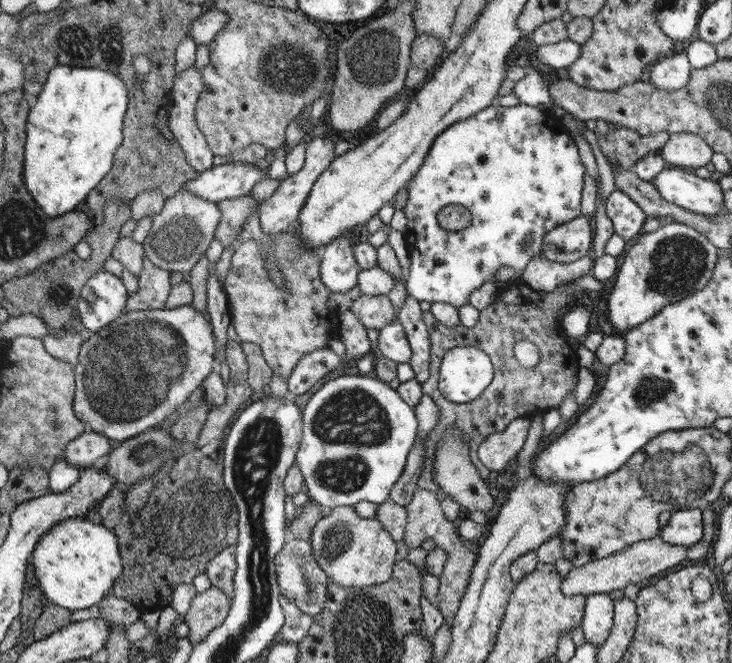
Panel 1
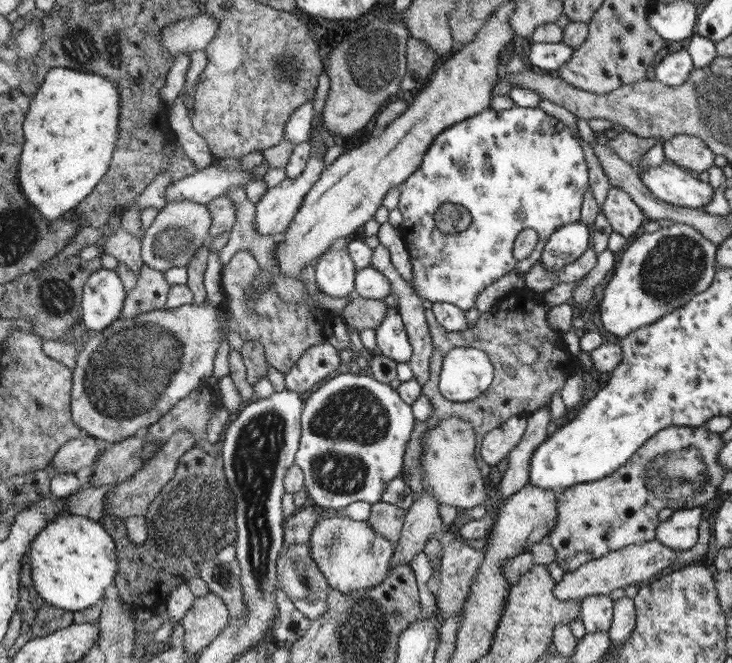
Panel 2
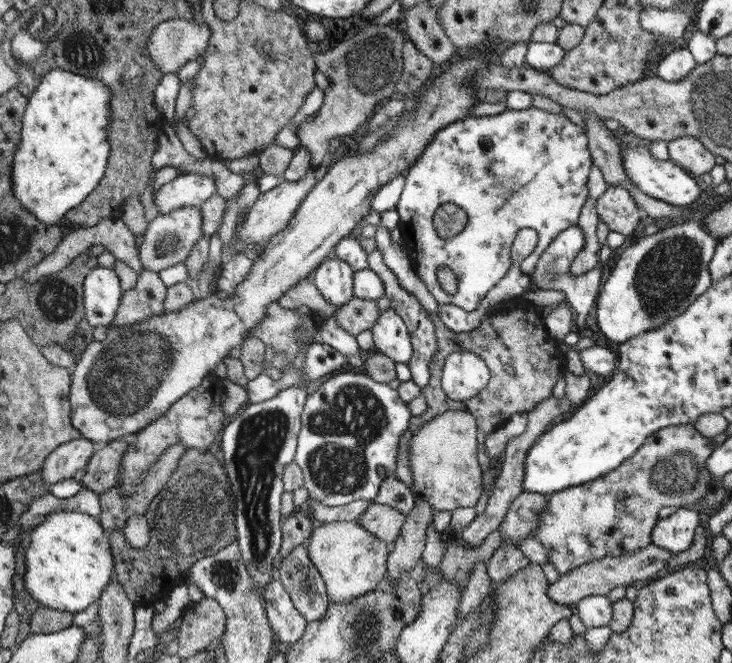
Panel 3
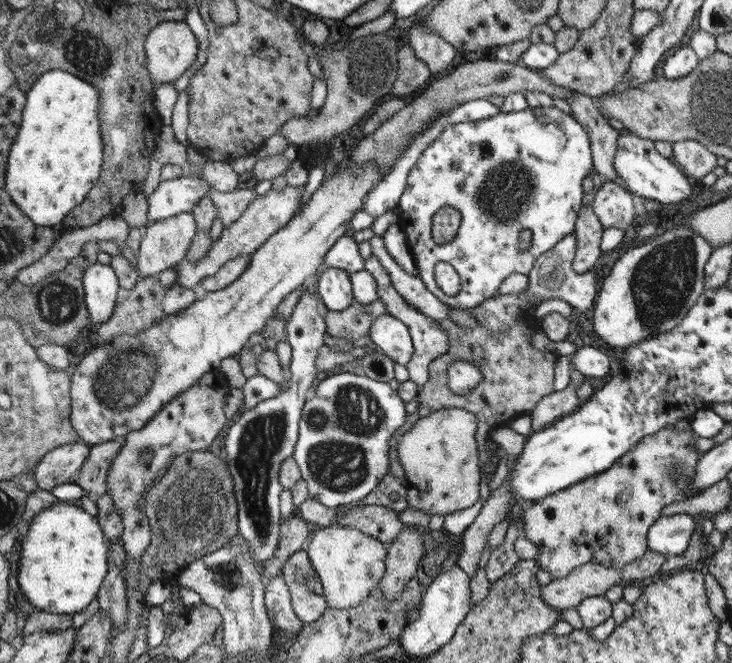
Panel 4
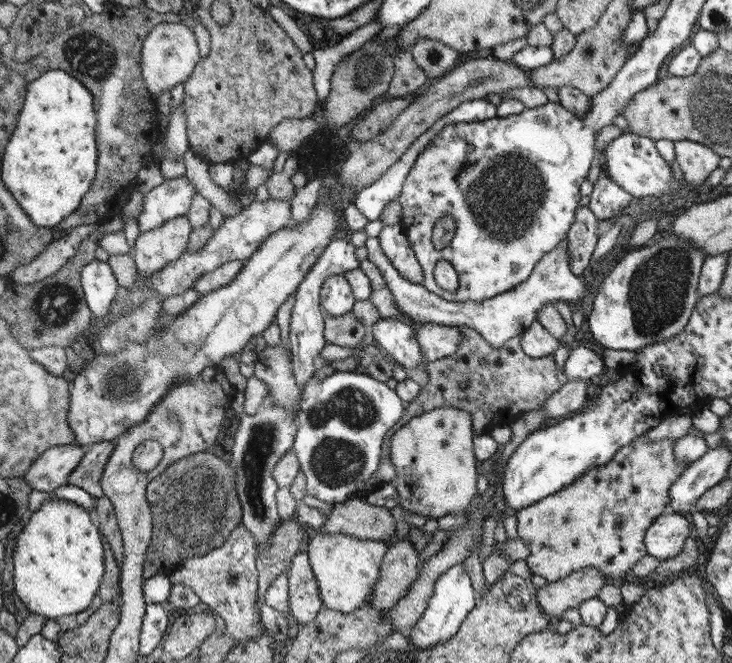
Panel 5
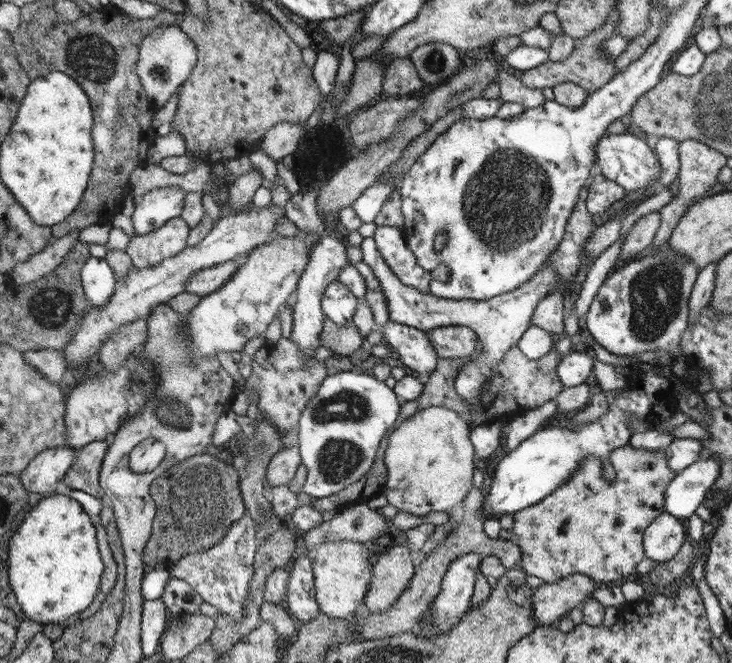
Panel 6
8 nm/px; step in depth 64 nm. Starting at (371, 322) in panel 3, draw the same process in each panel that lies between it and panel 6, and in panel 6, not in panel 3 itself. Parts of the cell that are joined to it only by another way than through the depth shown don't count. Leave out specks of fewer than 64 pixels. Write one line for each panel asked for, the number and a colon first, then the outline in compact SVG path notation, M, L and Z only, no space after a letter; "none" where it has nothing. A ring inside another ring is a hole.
4: M351 302L349 308L345 310L335 310L335 312L327 312L325 314L325 330L333 336L341 336L347 340L357 340L363 334L369 334L369 328L373 324L373 318L367 314L365 306L369 304L359 304L359 302Z
5: M353 312L333 316L327 314L325 318L325 340L327 344L337 344L337 346L355 346L363 338L365 326L353 316Z
6: M325 318L323 332L321 332L321 346L327 346L339 352L341 356L353 358L353 352L359 350L361 344L363 344L363 336L355 328L353 320L345 324L335 324L331 318Z

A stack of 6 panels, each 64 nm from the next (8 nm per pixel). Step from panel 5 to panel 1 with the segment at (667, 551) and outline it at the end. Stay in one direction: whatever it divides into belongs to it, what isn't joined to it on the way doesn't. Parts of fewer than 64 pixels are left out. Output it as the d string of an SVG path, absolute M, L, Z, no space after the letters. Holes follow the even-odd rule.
M679 510L669 514L669 520L659 532L659 538L669 546L683 546L691 548L693 544L703 540L703 524L701 524L701 510Z

